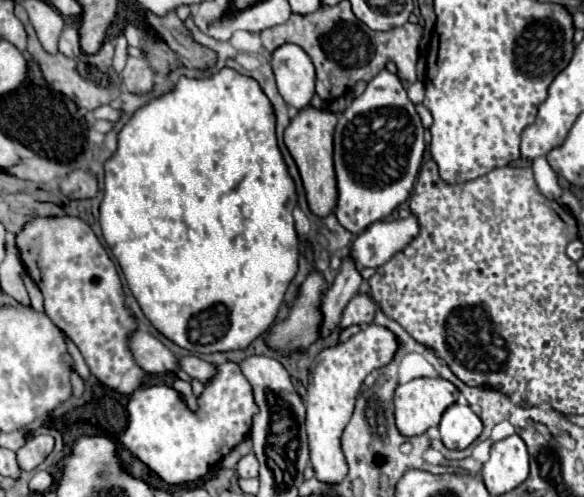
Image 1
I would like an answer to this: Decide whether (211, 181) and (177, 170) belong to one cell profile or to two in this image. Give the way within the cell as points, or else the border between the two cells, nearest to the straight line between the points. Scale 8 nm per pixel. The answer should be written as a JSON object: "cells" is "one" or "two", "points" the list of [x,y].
{"cells":"one","points":[[193,180]]}

